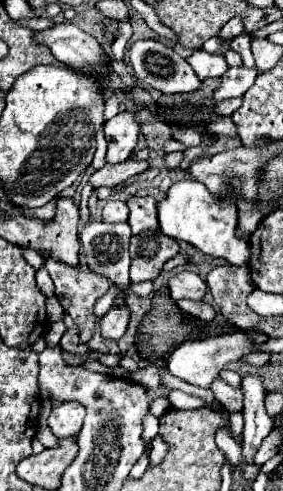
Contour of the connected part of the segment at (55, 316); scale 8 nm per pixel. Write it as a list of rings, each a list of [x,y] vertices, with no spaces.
[[[54,296],[46,300],[46,312],[48,312],[50,322],[56,322],[56,320],[60,320],[64,316],[64,310],[60,308],[60,302]]]

